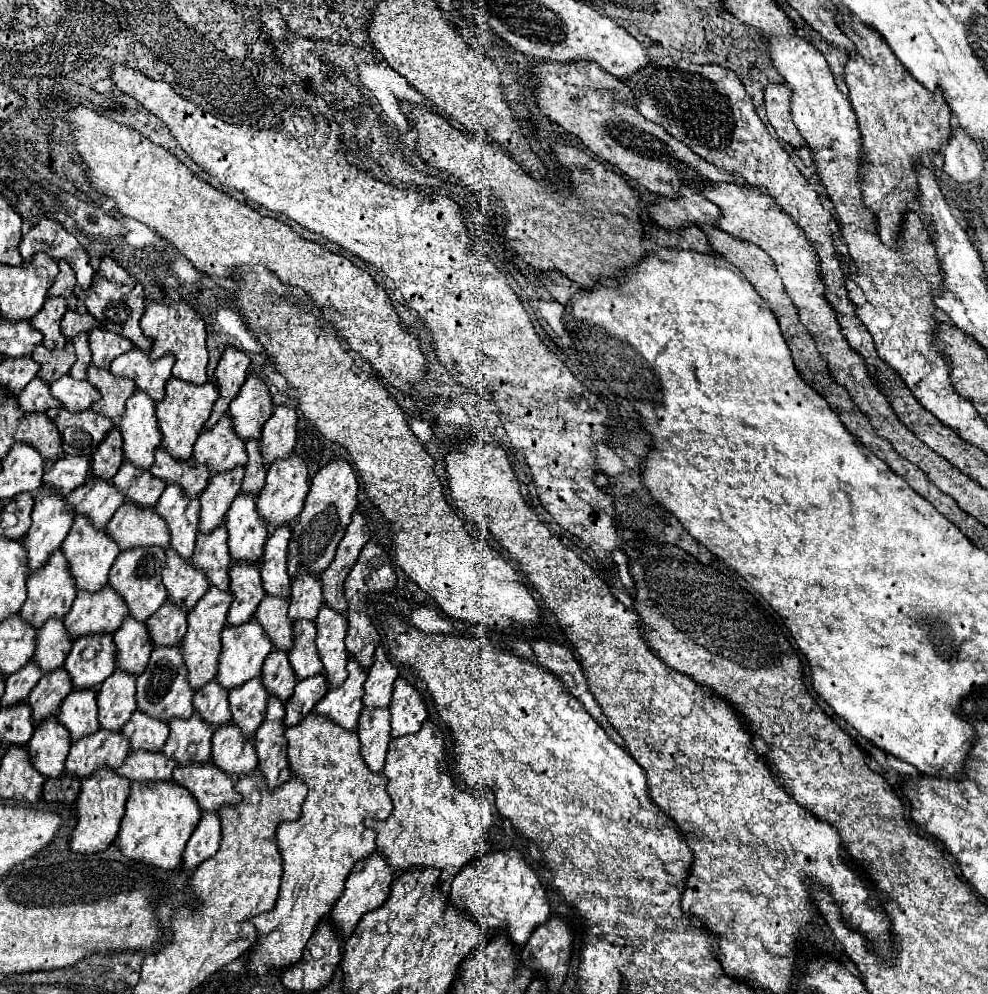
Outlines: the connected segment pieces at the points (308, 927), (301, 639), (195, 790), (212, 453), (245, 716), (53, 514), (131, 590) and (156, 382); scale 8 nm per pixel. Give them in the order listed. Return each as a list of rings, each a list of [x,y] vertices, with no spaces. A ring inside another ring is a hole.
[[[311,713],[295,727],[285,729],[285,739],[289,743],[287,757],[289,757],[289,769],[295,777],[299,777],[307,785],[307,797],[301,809],[299,821],[285,821],[279,823],[275,831],[275,843],[281,851],[283,859],[283,877],[281,877],[281,891],[275,907],[263,915],[251,917],[249,921],[257,929],[257,945],[253,945],[251,957],[247,961],[249,973],[253,977],[265,977],[271,969],[283,969],[293,963],[297,963],[303,955],[303,949],[313,935],[317,923],[333,909],[337,899],[343,893],[343,883],[347,875],[351,873],[353,865],[359,859],[369,857],[375,851],[375,833],[373,829],[367,829],[363,821],[367,817],[371,819],[387,819],[391,815],[391,799],[385,791],[387,779],[385,775],[369,773],[363,757],[359,755],[359,737],[355,731],[345,731],[339,725],[327,721],[325,717]]]
[[[297,621],[293,625],[293,649],[289,651],[289,663],[299,681],[321,673],[321,659],[313,645],[313,637],[311,621]]]
[[[213,763],[179,765],[173,771],[173,783],[191,791],[201,811],[219,811],[223,805],[237,805],[241,795],[233,787],[233,779],[225,777]]]
[[[225,415],[209,433],[201,433],[195,451],[193,463],[207,465],[211,477],[217,473],[227,473],[235,467],[243,467],[247,461],[245,443],[233,433],[233,423]]]
[[[261,677],[247,681],[245,685],[229,691],[229,707],[233,713],[233,725],[241,729],[247,739],[253,739],[255,729],[261,725],[265,717],[269,693],[261,685]]]
[[[41,487],[35,495],[31,529],[25,535],[29,573],[41,569],[67,537],[73,517],[65,513],[65,499],[53,489]]]
[[[145,547],[145,549],[131,549],[119,553],[109,571],[109,585],[123,597],[129,615],[141,623],[145,623],[167,601],[165,587],[161,585],[163,565],[165,565],[165,551],[157,547]]]
[[[131,349],[129,353],[117,357],[109,371],[115,377],[129,377],[135,381],[135,387],[139,391],[145,391],[155,403],[159,403],[165,397],[165,385],[171,377],[173,357],[165,355],[157,361],[151,361],[147,353],[141,353],[139,349]]]

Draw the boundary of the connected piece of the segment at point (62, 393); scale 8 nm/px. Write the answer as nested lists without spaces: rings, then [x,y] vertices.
[[[69,375],[57,379],[53,387],[49,385],[49,391],[57,401],[61,401],[61,405],[67,411],[73,411],[73,413],[85,411],[91,407],[91,403],[101,399],[101,395],[95,389],[91,389],[87,381],[73,381]]]

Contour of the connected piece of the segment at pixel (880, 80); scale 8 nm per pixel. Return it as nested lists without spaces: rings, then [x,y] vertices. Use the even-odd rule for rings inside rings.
[[[841,11],[837,13],[837,25],[855,43],[855,53],[845,63],[845,83],[861,133],[859,189],[865,205],[877,219],[881,241],[895,245],[899,239],[899,223],[909,203],[917,199],[913,161],[927,153],[941,151],[941,147],[947,145],[951,135],[949,105],[941,91],[929,91],[909,75],[875,29],[851,13],[845,15]]]

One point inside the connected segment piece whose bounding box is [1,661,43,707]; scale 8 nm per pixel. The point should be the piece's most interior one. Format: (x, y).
(17, 686)

